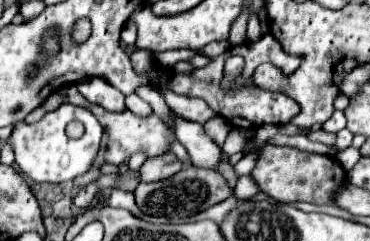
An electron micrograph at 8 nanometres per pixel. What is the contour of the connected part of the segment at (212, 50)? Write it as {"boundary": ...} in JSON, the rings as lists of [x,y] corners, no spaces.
{"boundary":[[[218,41],[218,43],[208,43],[208,45],[204,45],[204,47],[198,49],[196,53],[204,55],[204,57],[216,57],[216,55],[220,55],[220,53],[224,53],[224,51],[228,51],[228,49],[230,49],[230,43],[228,43],[228,41]]]}

